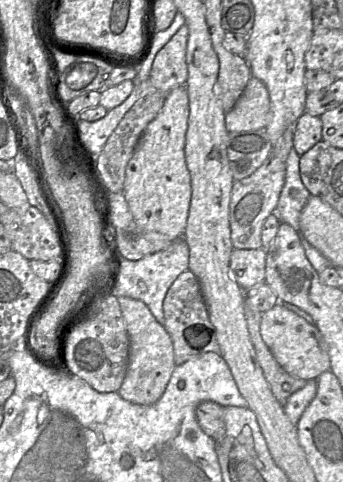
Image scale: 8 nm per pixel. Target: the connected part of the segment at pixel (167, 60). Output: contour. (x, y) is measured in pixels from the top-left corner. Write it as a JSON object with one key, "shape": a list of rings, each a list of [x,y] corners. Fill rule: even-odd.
{"shape":[[[184,24],[157,53],[152,63],[149,80],[164,95],[179,86],[186,85],[188,35],[188,27]]]}

